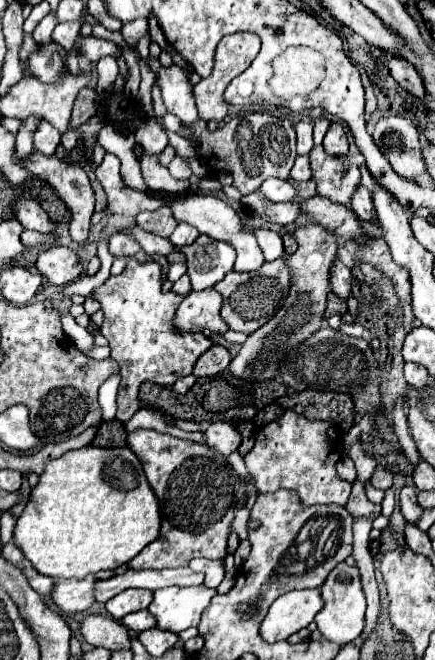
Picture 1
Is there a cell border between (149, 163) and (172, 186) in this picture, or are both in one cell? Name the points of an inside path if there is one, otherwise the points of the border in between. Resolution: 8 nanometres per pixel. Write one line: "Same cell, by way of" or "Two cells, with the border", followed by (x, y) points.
Same cell, by way of (159, 174)

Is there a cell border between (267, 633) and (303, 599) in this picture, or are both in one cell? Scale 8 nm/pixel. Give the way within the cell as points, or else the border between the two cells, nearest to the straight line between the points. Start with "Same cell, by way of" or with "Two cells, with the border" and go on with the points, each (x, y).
Same cell, by way of (283, 612)

